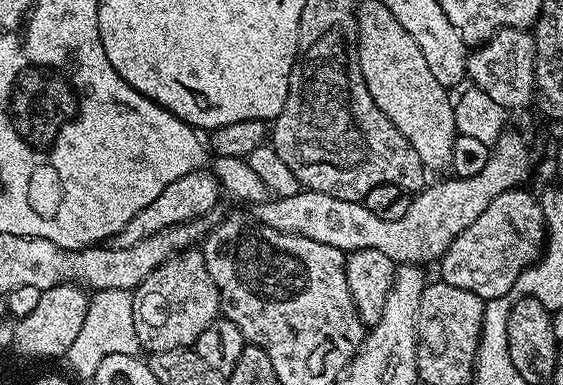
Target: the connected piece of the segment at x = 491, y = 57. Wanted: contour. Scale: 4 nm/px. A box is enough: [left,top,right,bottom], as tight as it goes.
[467,28,536,110]

